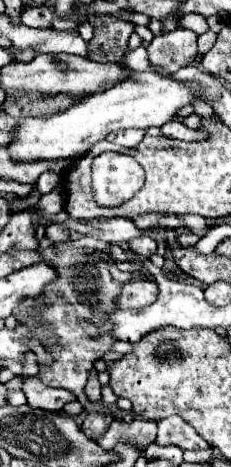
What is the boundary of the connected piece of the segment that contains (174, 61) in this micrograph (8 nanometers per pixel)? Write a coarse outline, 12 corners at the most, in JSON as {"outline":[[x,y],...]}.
{"outline":[[176,29],[154,37],[148,57],[168,73],[190,65],[196,33]]}

